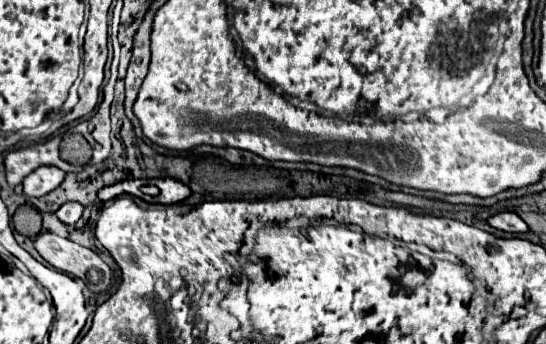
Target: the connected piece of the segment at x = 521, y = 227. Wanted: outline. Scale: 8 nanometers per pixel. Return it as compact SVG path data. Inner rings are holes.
M504 211L504 213L496 213L488 219L488 223L494 227L494 229L500 229L500 231L506 231L506 233L524 233L528 231L528 225L512 211Z

